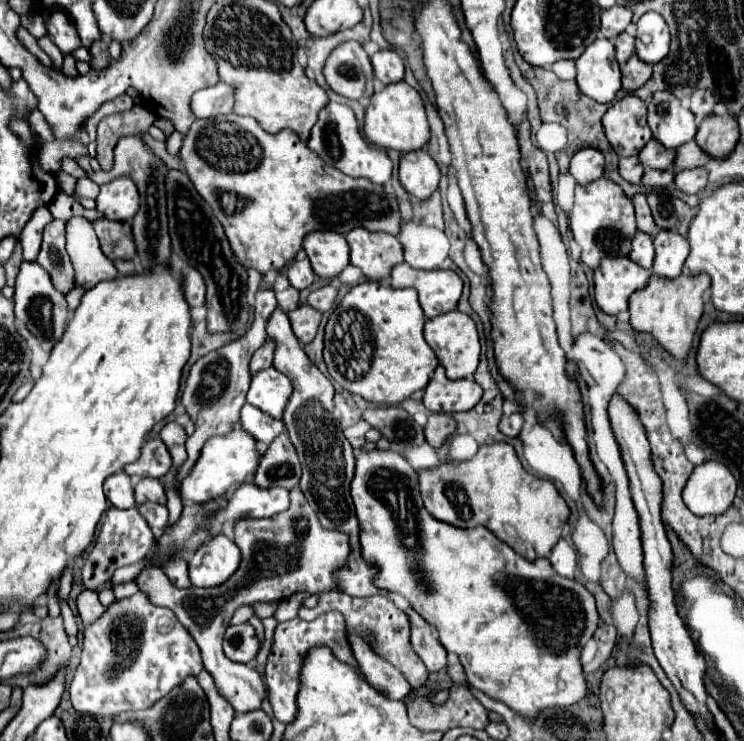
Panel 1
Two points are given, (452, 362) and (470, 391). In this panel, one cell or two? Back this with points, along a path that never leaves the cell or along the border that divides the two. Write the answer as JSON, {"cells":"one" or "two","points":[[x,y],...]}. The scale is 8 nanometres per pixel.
{"cells":"two","points":[[439,364],[445,369],[445,374],[446,377],[448,377],[448,379],[462,380],[465,378],[473,378]]}

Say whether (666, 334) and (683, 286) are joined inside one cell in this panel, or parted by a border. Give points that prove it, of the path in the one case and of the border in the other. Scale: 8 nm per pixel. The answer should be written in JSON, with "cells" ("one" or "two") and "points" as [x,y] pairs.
{"cells":"one","points":[[664,333]]}

